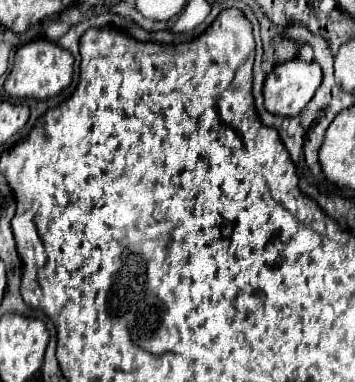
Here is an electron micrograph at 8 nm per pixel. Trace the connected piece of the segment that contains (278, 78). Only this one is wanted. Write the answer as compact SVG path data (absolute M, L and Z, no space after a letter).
M291 59L275 65L263 83L265 109L281 117L299 115L313 99L321 79L321 67L315 61Z

